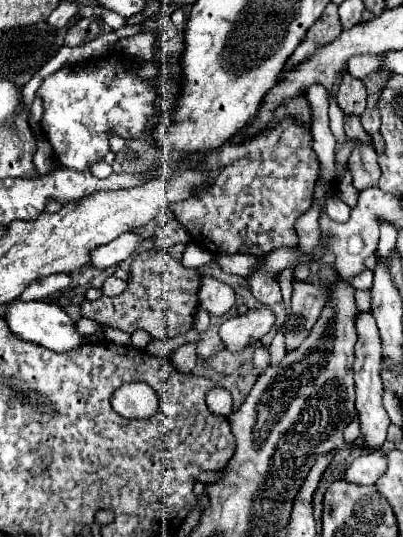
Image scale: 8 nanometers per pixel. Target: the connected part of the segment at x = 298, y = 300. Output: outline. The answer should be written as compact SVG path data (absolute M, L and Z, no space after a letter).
M293 280L293 294L291 294L291 308L289 308L291 314L283 322L287 352L299 348L299 344L309 336L325 304L325 296L327 290L323 286Z

